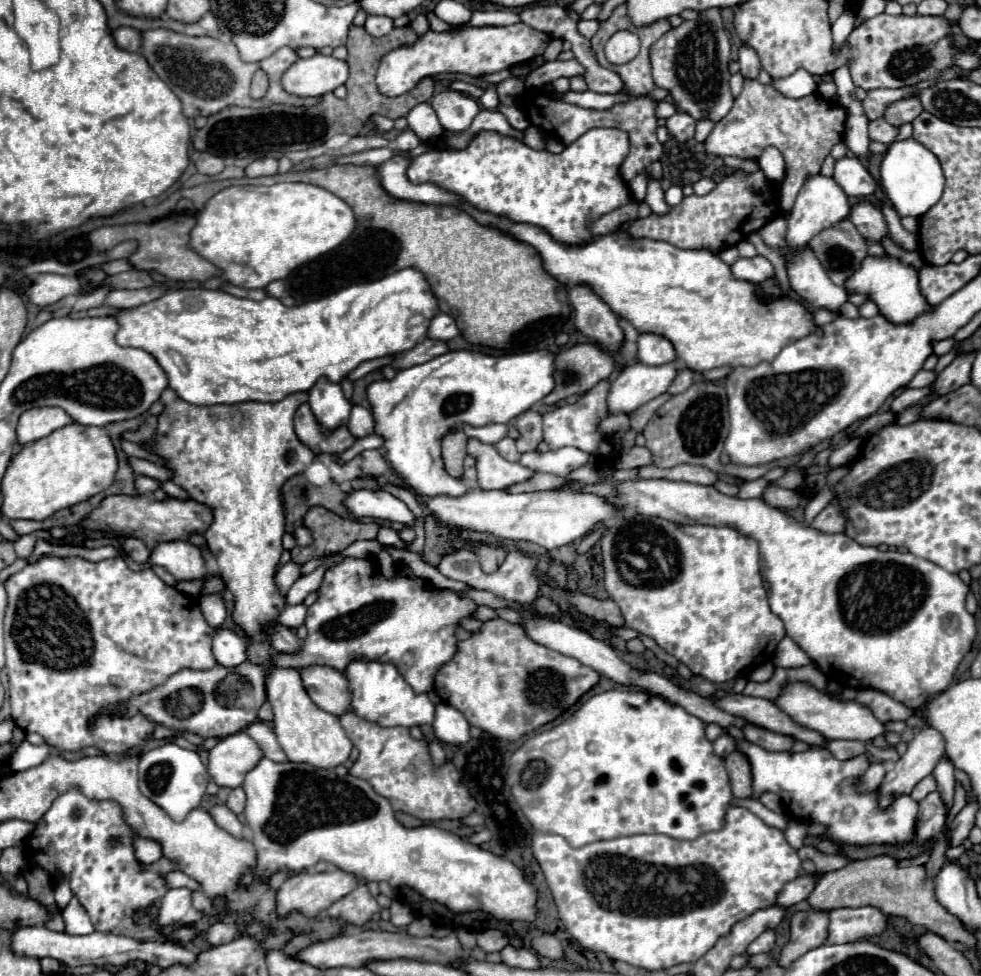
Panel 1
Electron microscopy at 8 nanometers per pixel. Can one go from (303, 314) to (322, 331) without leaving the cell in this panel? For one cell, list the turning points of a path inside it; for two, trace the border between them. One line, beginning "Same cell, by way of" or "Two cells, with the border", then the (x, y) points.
Same cell, by way of (317, 327)

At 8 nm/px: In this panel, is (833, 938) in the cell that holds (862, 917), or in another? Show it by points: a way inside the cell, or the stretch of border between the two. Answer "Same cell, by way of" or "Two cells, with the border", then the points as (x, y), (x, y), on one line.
Same cell, by way of (849, 925)

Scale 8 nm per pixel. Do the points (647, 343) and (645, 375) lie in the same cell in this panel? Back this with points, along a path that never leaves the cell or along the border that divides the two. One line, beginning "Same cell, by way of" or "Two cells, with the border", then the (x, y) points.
Two cells, with the border (638, 361), (642, 362), (642, 364), (647, 364), (648, 366), (659, 366), (662, 364), (669, 364), (670, 362), (677, 362)

